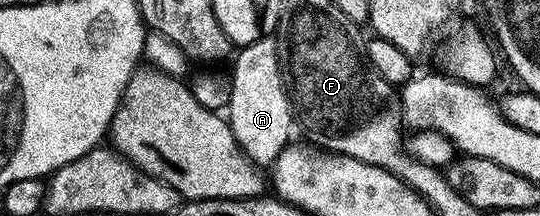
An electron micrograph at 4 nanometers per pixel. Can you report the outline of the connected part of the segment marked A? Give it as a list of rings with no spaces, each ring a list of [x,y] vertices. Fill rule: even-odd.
[[[263,38],[245,45],[238,57],[235,55],[234,76],[229,77],[230,99],[228,105],[228,119],[235,142],[242,147],[242,153],[251,160],[255,166],[273,165],[274,160],[291,143],[291,130],[295,127],[294,114],[290,110],[290,99],[282,85],[282,71],[278,68],[278,46],[273,39]]]

